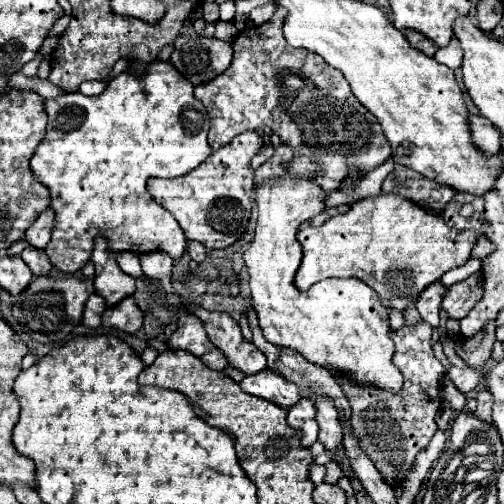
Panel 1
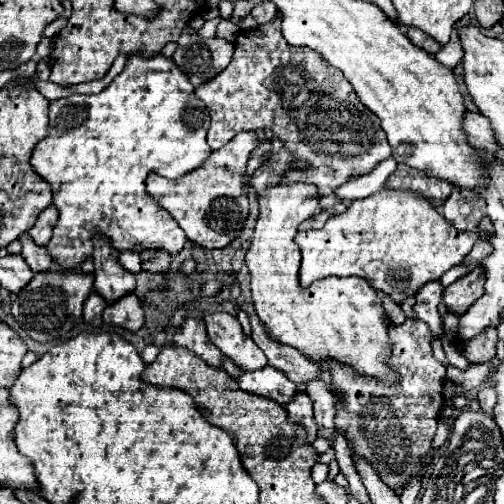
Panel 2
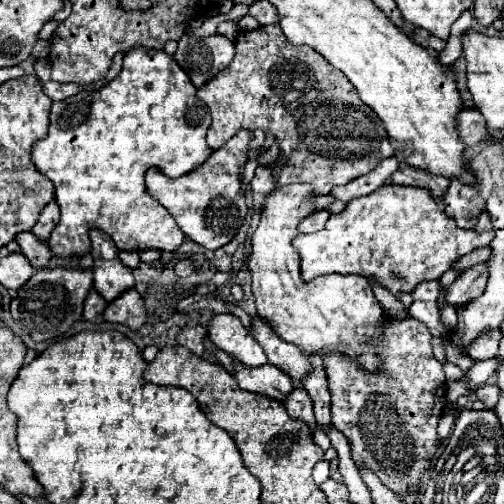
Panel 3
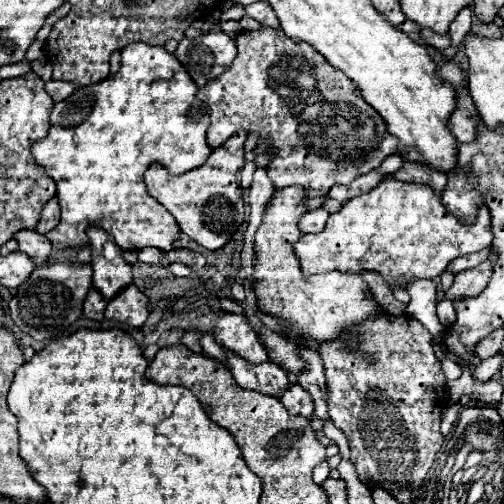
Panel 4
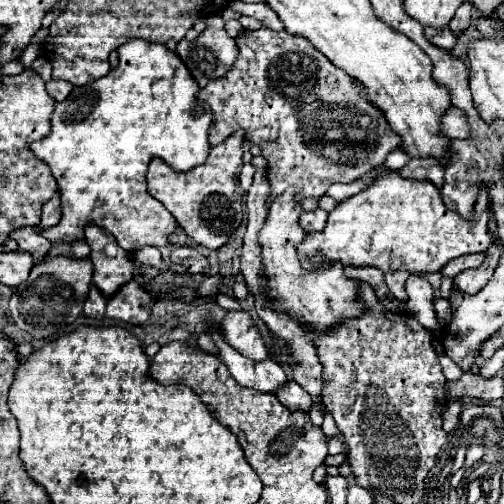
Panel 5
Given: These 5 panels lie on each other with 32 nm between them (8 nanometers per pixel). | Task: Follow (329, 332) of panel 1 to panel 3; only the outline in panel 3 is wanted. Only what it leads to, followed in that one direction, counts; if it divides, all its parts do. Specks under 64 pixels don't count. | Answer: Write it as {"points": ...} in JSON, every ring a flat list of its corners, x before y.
{"points":[[306,184,274,188,266,196,258,228,252,234,252,250,248,256,258,316,270,324,280,340,298,346,302,354,336,352,356,360,360,368,368,372,382,372,382,346,374,344,374,340,384,336,380,324,386,320,386,314,368,280,364,276,338,274,314,278,312,282,304,282,300,278,300,256,293,241,298,234,300,220,312,212,316,212,314,194]]}

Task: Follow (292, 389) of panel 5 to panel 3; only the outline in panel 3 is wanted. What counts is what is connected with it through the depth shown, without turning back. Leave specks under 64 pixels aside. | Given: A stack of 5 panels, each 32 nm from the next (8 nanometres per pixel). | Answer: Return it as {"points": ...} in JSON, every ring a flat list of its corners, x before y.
{"points":[[294,388,292,394,288,394,288,400,284,402,286,412,294,420,304,420,310,426,310,432,316,432,316,422,314,422,314,412,312,412,312,400,304,388]]}

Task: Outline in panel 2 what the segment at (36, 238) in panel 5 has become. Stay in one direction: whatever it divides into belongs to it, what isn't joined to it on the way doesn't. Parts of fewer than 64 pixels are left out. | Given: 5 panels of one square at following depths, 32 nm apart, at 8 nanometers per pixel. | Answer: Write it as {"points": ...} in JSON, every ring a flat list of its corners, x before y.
{"points":[[28,234,20,236,20,242,22,242,22,246,24,246,24,248,22,248,22,256,26,256,28,266,30,266,34,272,48,272,52,260,50,260,46,248,44,248,44,246,36,246]]}

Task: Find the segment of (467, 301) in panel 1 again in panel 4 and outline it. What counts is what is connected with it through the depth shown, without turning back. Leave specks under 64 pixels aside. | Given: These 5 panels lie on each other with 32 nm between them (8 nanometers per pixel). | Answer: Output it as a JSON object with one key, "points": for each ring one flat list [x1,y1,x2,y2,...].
{"points":[[492,252,486,262,478,264,476,268,470,268,470,270,460,272,456,276,454,284,446,290,446,298,452,300,452,302,456,302,456,300,466,300,466,298,478,296,486,288,490,276,492,276,494,260,496,260,496,254]]}

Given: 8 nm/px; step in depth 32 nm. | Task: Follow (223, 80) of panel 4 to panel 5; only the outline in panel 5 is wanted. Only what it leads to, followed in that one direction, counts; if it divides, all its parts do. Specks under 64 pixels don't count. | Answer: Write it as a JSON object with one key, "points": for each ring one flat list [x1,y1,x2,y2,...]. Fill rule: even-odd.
{"points":[[270,28,260,30,244,30,238,38,238,58,222,78,208,82,198,98,212,108,212,128,208,142,210,146,218,146,238,128,246,132,246,140,262,148,262,156,268,160,268,180,272,186,272,194,266,206,272,204,276,196,280,196,286,188,298,188,298,200,302,198,320,198,326,194,328,186,334,182,350,184,356,178,368,174,370,170,384,164,386,156,398,148,400,136,394,134,384,114,366,100,364,88,356,84,346,72,336,68,324,54,320,54,308,40,290,36,286,32,274,32],[290,88,300,90,316,90,314,102,302,102,298,96,288,94]]}

